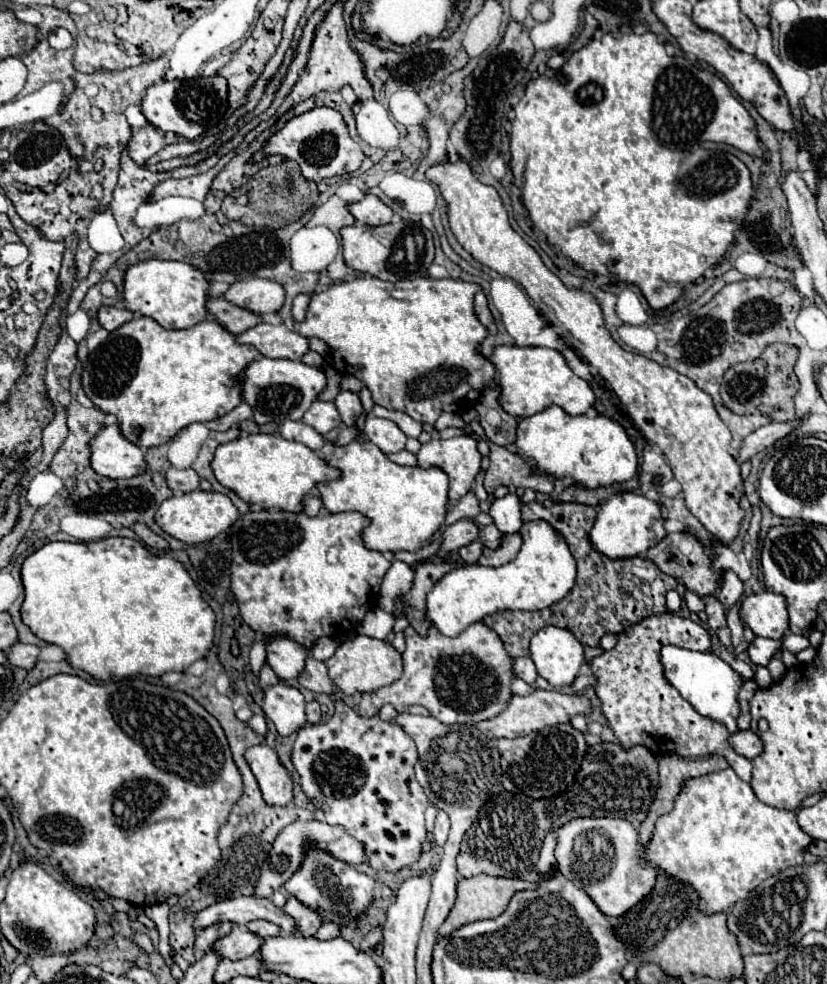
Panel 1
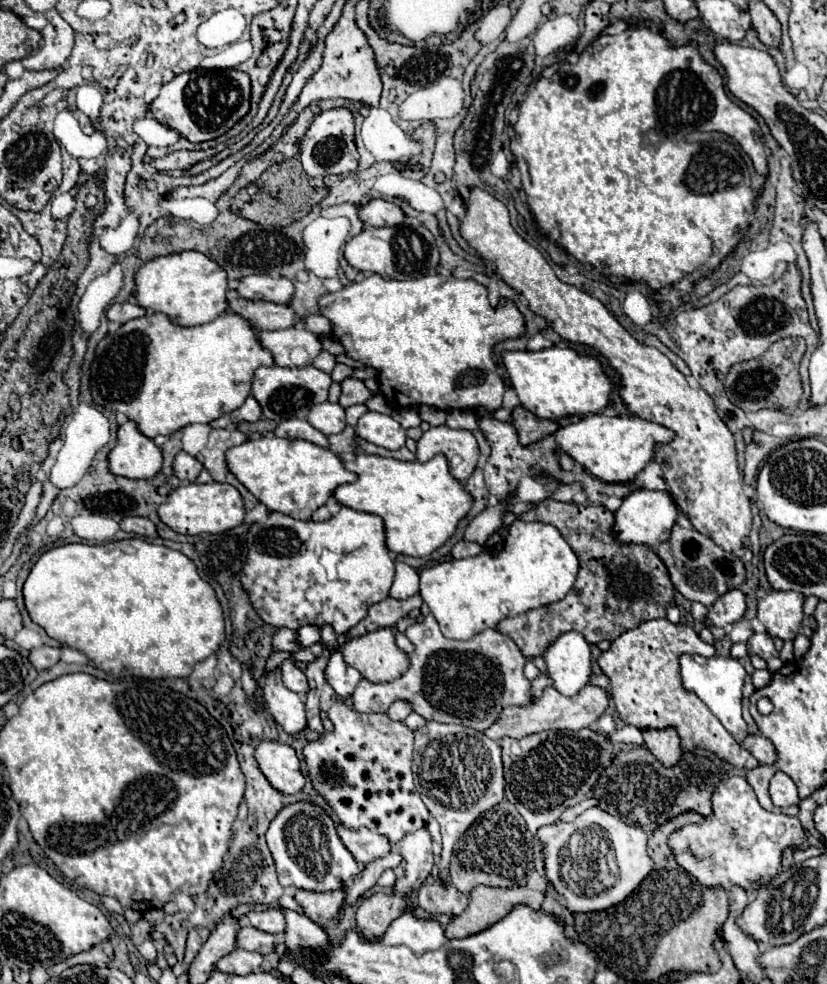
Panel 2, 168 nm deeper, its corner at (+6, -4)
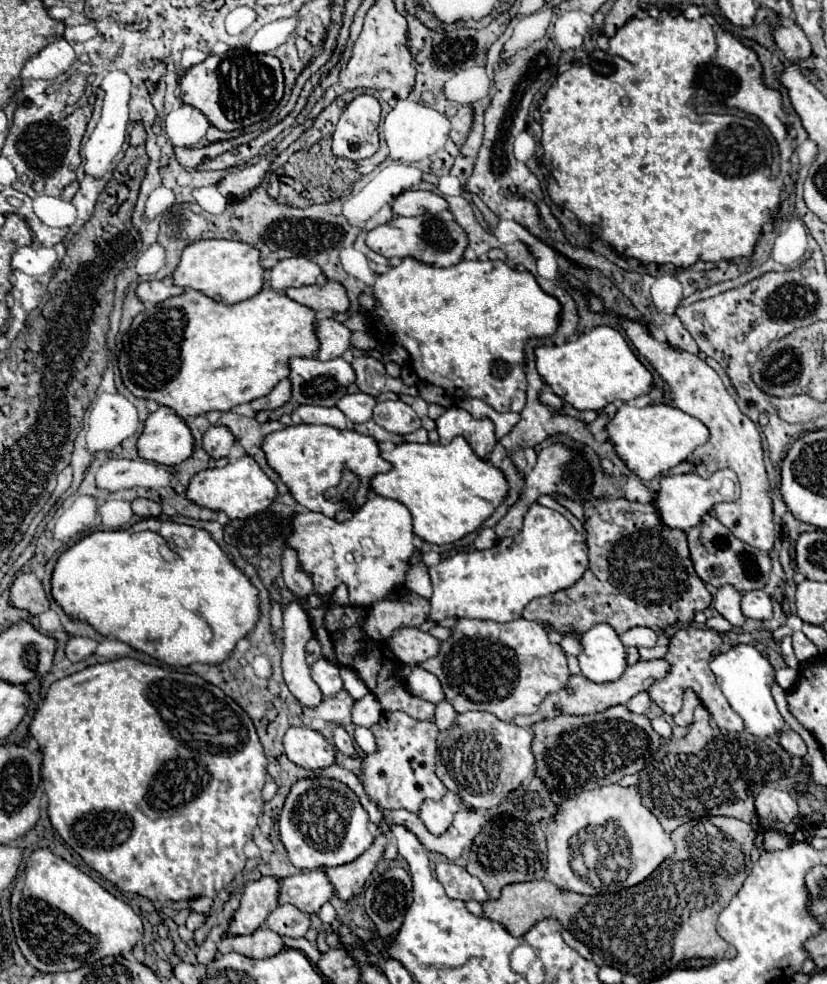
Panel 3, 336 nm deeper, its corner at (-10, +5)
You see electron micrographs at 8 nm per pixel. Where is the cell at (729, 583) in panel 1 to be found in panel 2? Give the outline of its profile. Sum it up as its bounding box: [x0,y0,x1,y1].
[706,590,746,626]

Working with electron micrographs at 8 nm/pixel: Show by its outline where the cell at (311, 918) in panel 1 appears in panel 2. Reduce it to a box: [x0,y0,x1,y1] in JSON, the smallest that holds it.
[296,888,344,926]

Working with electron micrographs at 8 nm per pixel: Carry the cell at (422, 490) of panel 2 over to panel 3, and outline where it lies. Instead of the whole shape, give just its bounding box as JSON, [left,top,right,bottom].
[372,437,508,545]

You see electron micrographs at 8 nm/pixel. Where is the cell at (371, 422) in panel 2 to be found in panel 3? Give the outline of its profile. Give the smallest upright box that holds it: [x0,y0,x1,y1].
[374,399,422,435]

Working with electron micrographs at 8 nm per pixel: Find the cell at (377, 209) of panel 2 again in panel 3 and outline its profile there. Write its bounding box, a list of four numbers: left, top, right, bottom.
[392,191,448,217]

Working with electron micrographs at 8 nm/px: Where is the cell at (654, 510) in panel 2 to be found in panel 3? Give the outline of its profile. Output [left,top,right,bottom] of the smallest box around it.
[654,469,740,531]

